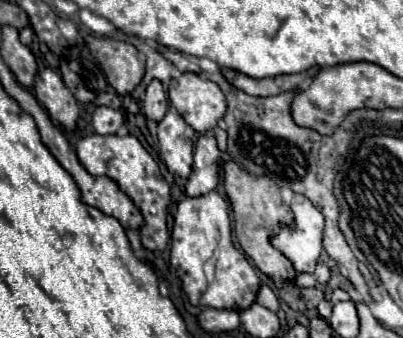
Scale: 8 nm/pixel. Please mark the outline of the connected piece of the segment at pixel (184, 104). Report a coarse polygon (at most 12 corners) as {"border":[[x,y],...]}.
{"border":[[197,73],[169,83],[169,101],[199,133],[217,127],[225,95]]}

